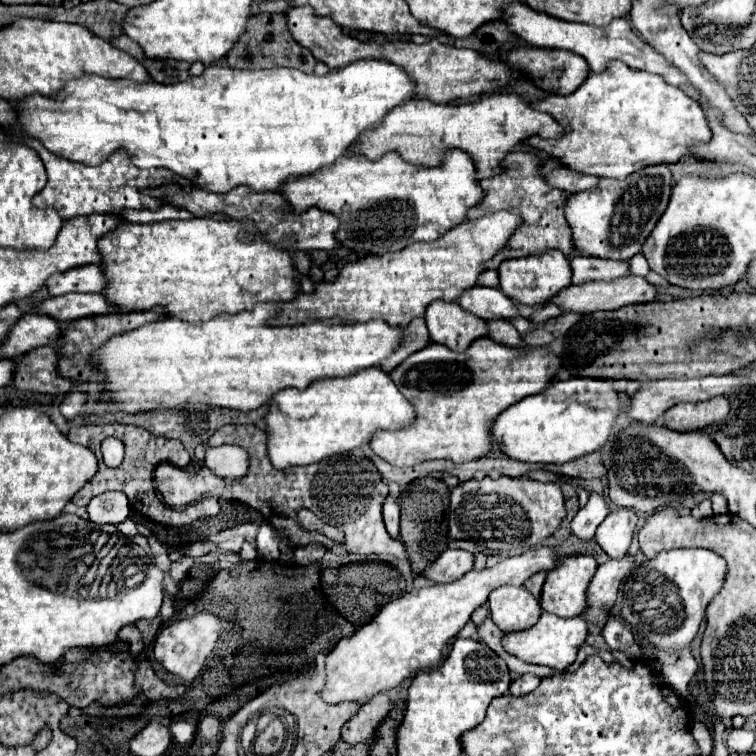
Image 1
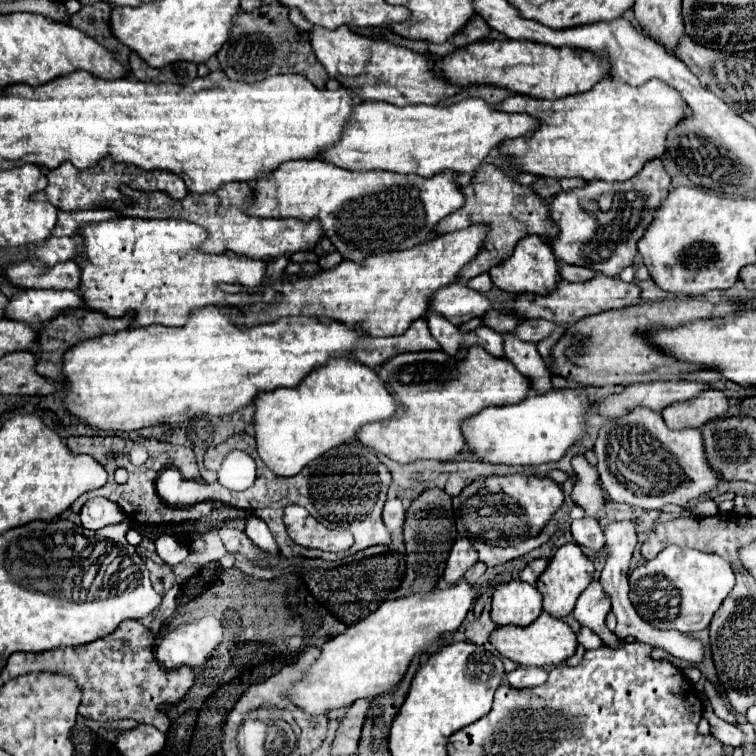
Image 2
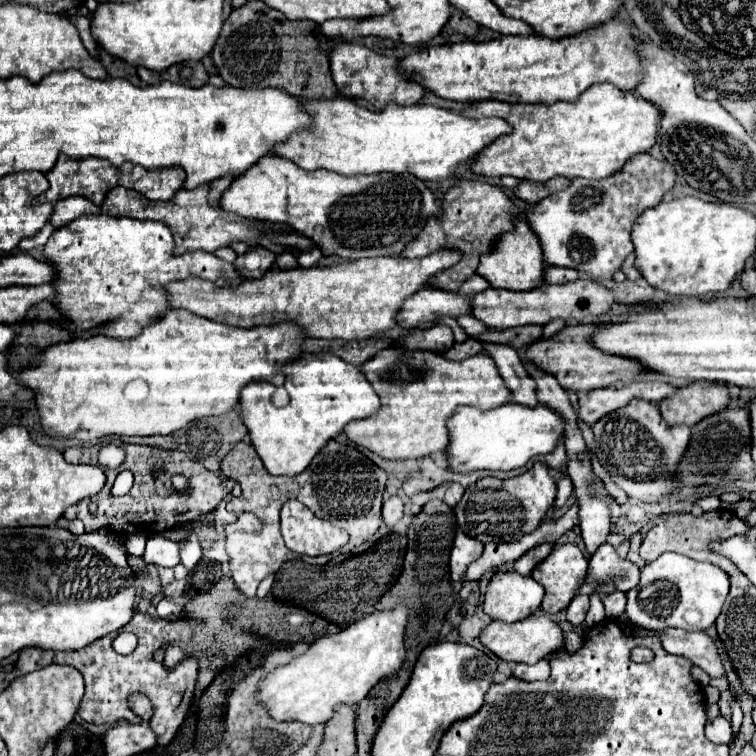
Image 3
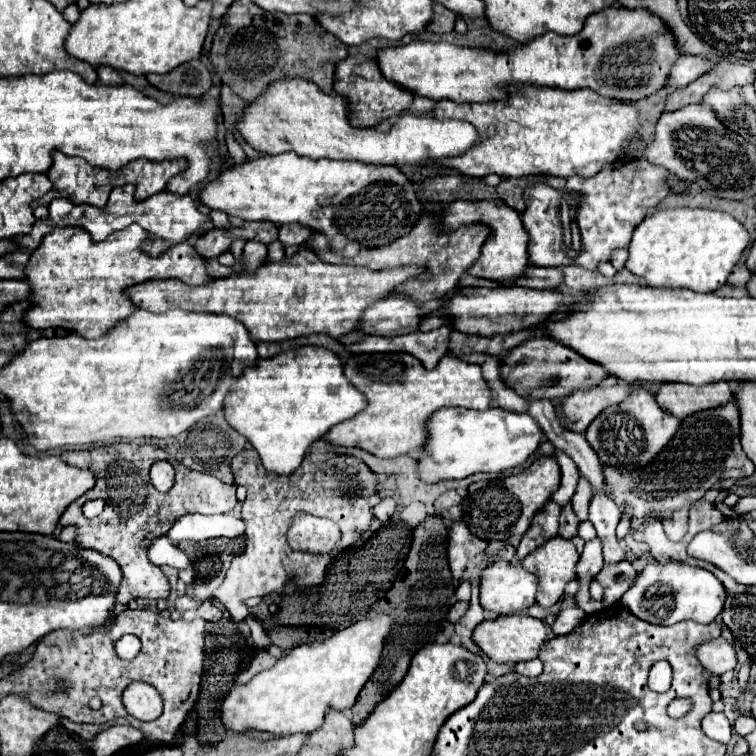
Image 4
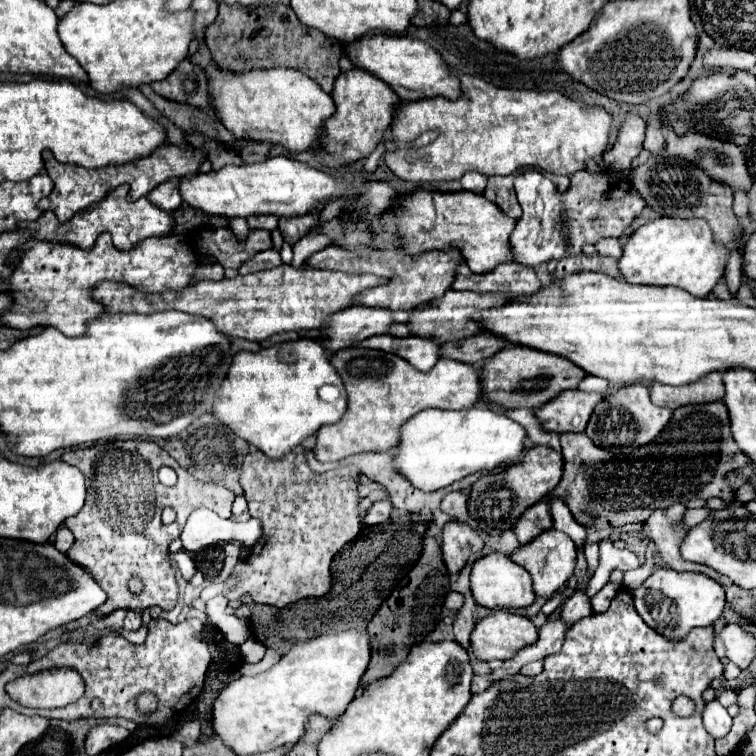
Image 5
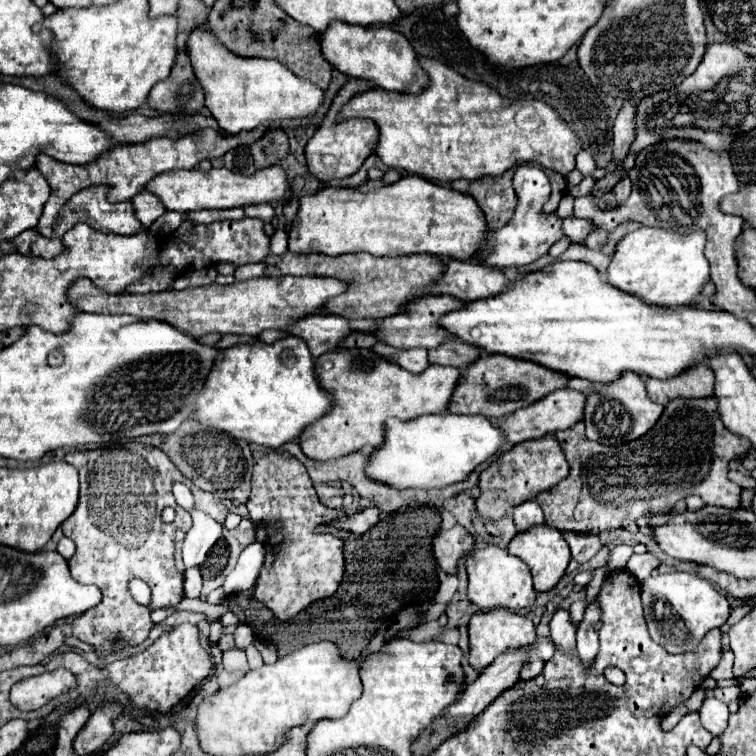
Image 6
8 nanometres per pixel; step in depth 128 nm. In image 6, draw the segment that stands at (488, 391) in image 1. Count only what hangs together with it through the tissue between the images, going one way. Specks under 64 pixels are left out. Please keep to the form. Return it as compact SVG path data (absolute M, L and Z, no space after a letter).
M360 348L328 352L316 358L314 364L320 388L332 396L332 408L328 416L308 424L298 436L302 452L312 460L332 460L356 452L362 446L378 446L384 442L384 420L390 416L412 420L424 414L446 412L460 378L460 370L452 366L428 366L420 374L404 372L372 350Z

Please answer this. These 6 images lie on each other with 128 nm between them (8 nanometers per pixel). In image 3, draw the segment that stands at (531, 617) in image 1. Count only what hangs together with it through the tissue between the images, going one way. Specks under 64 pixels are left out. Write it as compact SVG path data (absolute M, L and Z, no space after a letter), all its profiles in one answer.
M514 570L496 572L488 584L482 610L492 620L518 622L540 608L542 596L544 588L532 576L522 576Z

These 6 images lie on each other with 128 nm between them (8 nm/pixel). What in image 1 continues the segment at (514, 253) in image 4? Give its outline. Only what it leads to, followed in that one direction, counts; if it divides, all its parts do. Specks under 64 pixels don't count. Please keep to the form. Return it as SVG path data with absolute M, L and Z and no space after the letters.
M546 250L544 254L532 254L532 256L502 262L498 268L498 278L500 278L500 290L504 294L508 294L516 302L534 306L534 304L546 304L560 290L568 288L572 270L570 270L568 256L556 250Z

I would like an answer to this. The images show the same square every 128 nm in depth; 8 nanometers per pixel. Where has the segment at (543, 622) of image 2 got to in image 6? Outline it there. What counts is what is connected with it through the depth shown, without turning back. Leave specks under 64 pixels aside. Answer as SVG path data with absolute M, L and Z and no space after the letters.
M500 608L486 610L486 612L476 612L470 618L468 632L470 632L470 658L468 658L468 662L478 672L484 670L486 666L490 666L500 654L522 648L522 646L528 646L536 640L536 630L534 630L532 620L528 620L526 616L520 616L516 612L500 610Z

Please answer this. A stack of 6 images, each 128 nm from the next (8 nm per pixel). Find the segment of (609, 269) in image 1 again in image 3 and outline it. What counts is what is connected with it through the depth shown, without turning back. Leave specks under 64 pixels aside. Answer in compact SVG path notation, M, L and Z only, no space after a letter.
M560 266L544 268L544 282L546 284L566 284L572 280L578 280L578 272L572 268L560 268Z

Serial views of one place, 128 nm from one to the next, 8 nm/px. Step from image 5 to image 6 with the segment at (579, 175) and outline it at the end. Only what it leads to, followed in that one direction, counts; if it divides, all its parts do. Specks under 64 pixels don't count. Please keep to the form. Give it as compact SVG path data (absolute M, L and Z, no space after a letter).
M520 164L514 172L514 192L518 196L518 204L514 208L512 218L506 226L492 232L492 244L480 252L476 258L480 264L490 268L508 268L508 266L526 266L536 258L548 254L550 246L558 242L562 234L562 220L556 214L544 214L542 206L550 198L550 180L542 168L532 164Z

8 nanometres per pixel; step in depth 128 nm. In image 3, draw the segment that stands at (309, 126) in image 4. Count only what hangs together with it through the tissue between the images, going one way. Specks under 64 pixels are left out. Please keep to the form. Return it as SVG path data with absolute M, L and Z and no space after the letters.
M336 96L332 100L310 100L304 104L304 110L312 116L312 126L308 128L308 134L294 132L286 142L280 142L272 148L272 154L284 156L292 162L296 162L304 170L318 170L326 168L344 176L354 174L380 174L380 172L412 172L420 180L434 180L442 182L448 176L454 174L456 166L460 162L470 162L476 158L480 150L484 150L488 144L492 144L498 136L508 134L512 128L508 122L500 118L464 118L458 112L416 104L416 106L396 106L388 104L380 112L370 112L368 108L356 104L350 98Z

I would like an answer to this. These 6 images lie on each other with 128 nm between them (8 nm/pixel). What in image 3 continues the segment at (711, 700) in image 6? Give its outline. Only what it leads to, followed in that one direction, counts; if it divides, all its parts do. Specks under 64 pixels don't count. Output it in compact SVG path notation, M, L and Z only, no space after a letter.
M718 716L706 722L706 738L716 744L730 744L732 740L732 726L726 718Z

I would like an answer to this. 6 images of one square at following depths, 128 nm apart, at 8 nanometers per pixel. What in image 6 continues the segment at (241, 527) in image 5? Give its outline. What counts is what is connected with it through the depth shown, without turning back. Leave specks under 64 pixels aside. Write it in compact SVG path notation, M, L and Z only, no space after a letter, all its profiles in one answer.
M194 512L192 518L194 518L194 524L186 532L184 546L182 546L182 556L184 556L186 568L198 568L206 560L208 550L222 536L222 526L208 514Z

